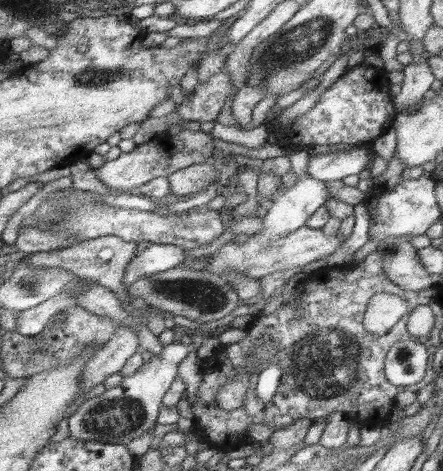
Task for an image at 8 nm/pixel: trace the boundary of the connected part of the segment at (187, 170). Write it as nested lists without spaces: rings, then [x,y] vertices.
[[[212,161],[193,164],[168,175],[170,193],[175,195],[191,195],[202,192],[207,186],[217,181]]]

